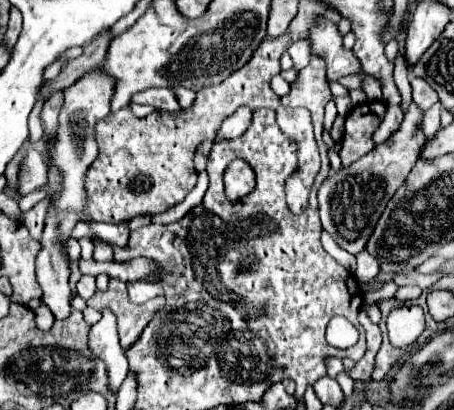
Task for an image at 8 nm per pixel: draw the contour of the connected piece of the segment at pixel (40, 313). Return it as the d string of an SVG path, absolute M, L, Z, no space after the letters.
M42 302L41 305L34 311L34 321L36 321L36 327L38 329L42 329L42 331L46 331L46 329L50 329L52 327L52 323L54 323L54 317L50 315L50 311L48 311L48 307Z

